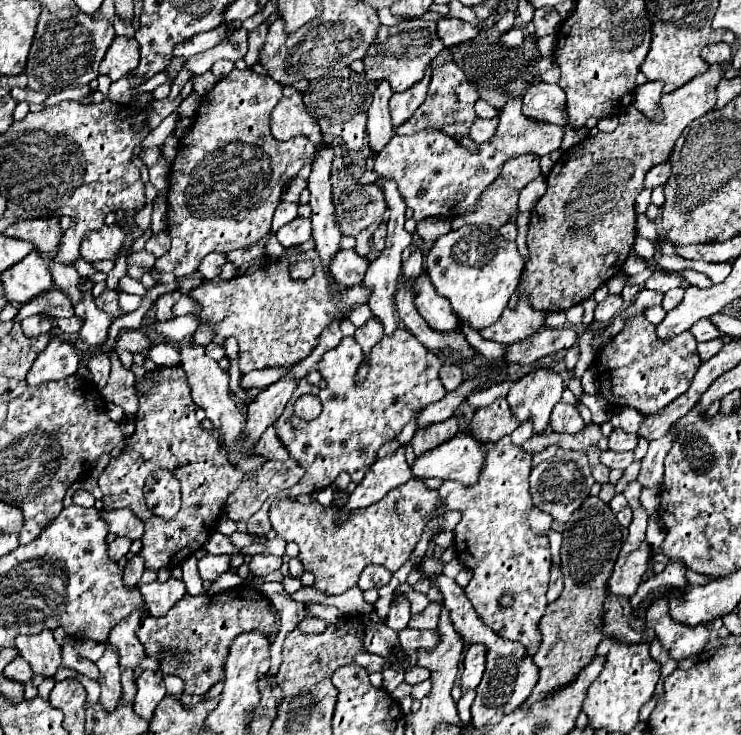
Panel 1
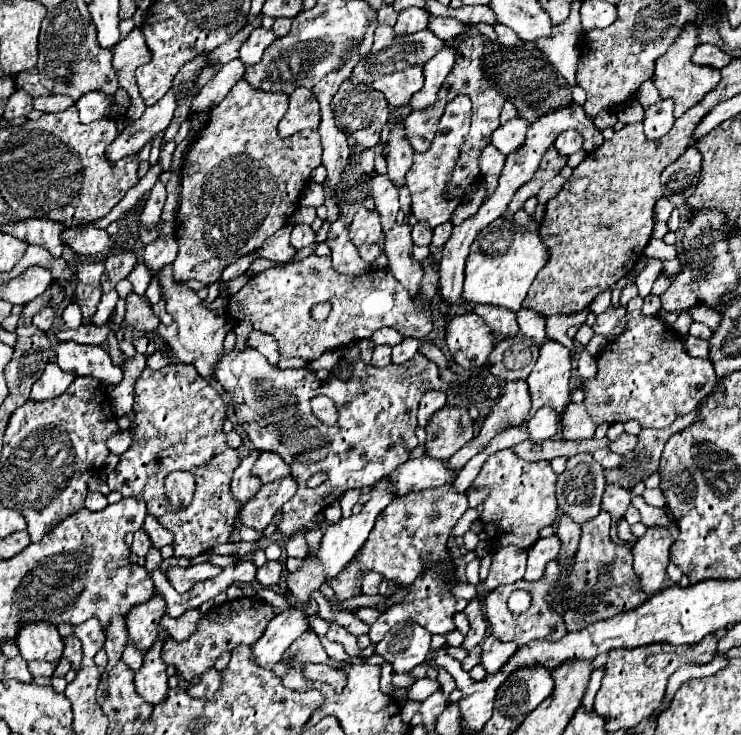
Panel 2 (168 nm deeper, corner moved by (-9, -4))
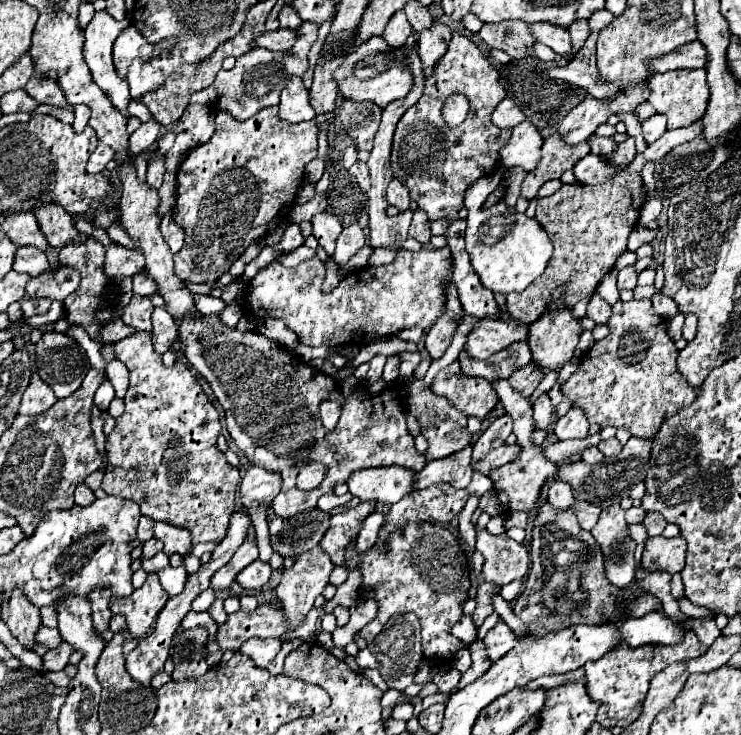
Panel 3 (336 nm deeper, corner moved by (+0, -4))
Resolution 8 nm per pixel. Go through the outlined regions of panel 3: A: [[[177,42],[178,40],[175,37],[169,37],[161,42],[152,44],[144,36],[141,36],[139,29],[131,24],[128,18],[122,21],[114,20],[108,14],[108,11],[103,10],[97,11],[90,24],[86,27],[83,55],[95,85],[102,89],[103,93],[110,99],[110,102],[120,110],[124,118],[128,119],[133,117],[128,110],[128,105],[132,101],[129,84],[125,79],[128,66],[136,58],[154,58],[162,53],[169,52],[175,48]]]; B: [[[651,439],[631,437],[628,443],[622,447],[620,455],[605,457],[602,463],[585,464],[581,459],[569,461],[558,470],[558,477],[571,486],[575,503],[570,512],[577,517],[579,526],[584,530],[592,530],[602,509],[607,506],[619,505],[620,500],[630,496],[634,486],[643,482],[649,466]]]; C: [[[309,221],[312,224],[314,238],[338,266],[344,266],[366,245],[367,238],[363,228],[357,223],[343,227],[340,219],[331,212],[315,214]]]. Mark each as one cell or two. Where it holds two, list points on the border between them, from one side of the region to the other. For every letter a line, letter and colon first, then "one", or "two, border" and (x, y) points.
A: two, border (129, 22), (117, 35), (112, 47), (113, 66), (116, 72), (124, 78)
B: two, border (576, 500), (588, 501), (602, 508)
C: two, border (343, 227), (336, 239), (331, 255)

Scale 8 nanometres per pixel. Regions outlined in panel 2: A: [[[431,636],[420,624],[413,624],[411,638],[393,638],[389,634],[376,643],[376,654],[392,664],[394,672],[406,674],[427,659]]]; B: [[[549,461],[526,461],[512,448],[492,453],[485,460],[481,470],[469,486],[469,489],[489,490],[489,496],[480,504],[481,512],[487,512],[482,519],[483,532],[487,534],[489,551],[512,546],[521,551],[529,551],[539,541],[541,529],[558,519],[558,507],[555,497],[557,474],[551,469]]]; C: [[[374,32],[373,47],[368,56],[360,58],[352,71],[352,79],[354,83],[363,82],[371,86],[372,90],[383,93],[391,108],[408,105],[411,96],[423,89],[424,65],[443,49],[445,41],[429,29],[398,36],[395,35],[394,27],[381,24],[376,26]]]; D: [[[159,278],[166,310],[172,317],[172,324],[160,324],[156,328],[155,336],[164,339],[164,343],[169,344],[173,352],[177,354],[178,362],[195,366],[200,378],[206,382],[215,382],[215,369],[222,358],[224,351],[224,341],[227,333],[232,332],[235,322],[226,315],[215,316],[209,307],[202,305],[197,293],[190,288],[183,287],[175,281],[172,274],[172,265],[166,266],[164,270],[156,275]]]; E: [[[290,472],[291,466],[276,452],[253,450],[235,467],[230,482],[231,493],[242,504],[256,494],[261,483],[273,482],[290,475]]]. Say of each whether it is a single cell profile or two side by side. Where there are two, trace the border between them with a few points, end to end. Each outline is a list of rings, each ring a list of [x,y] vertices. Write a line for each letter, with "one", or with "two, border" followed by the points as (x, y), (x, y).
A: one
B: one
C: one
D: one
E: two, border (260, 452), (254, 461), (252, 470), (262, 482)

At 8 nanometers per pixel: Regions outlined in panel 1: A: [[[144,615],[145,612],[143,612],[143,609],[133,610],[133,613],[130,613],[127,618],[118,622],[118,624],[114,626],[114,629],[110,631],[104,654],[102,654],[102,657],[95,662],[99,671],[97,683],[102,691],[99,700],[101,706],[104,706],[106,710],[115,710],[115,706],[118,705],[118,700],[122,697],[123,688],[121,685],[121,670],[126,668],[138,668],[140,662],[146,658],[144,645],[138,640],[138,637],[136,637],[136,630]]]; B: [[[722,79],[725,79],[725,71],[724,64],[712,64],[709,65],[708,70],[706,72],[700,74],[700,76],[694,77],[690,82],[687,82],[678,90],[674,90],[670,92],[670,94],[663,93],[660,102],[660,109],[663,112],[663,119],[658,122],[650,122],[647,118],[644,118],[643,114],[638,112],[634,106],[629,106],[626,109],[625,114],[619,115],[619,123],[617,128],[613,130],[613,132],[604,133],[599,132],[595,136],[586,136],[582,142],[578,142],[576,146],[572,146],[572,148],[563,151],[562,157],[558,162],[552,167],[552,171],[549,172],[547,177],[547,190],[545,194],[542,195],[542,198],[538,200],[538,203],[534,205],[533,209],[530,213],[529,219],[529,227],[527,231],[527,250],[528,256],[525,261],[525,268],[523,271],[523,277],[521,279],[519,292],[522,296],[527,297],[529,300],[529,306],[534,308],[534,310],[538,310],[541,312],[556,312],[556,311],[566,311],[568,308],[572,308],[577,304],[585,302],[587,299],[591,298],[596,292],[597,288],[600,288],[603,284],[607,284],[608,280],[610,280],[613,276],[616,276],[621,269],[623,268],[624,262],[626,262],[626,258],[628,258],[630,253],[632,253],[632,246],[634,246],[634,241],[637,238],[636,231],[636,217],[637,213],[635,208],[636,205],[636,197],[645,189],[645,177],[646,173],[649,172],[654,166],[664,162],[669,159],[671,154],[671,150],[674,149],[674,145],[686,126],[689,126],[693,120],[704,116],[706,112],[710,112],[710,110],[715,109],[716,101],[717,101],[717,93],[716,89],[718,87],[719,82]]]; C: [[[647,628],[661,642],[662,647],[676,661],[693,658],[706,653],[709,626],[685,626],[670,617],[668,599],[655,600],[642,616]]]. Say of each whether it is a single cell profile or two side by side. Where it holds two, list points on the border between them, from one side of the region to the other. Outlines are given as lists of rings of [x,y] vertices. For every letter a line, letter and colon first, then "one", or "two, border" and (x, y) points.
A: two, border (106, 643), (111, 644), (117, 650), (118, 665), (121, 669)
B: one
C: one

